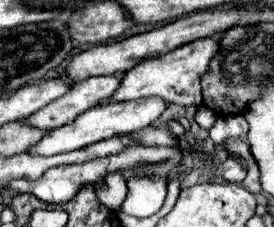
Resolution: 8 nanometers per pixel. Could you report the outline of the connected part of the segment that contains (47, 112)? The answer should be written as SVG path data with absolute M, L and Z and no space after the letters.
M118 75L84 79L76 83L76 87L72 87L66 95L48 103L44 109L32 113L30 117L24 117L22 123L36 129L56 129L60 125L66 125L68 121L74 121L86 109L96 107L98 101L110 97L118 85Z

